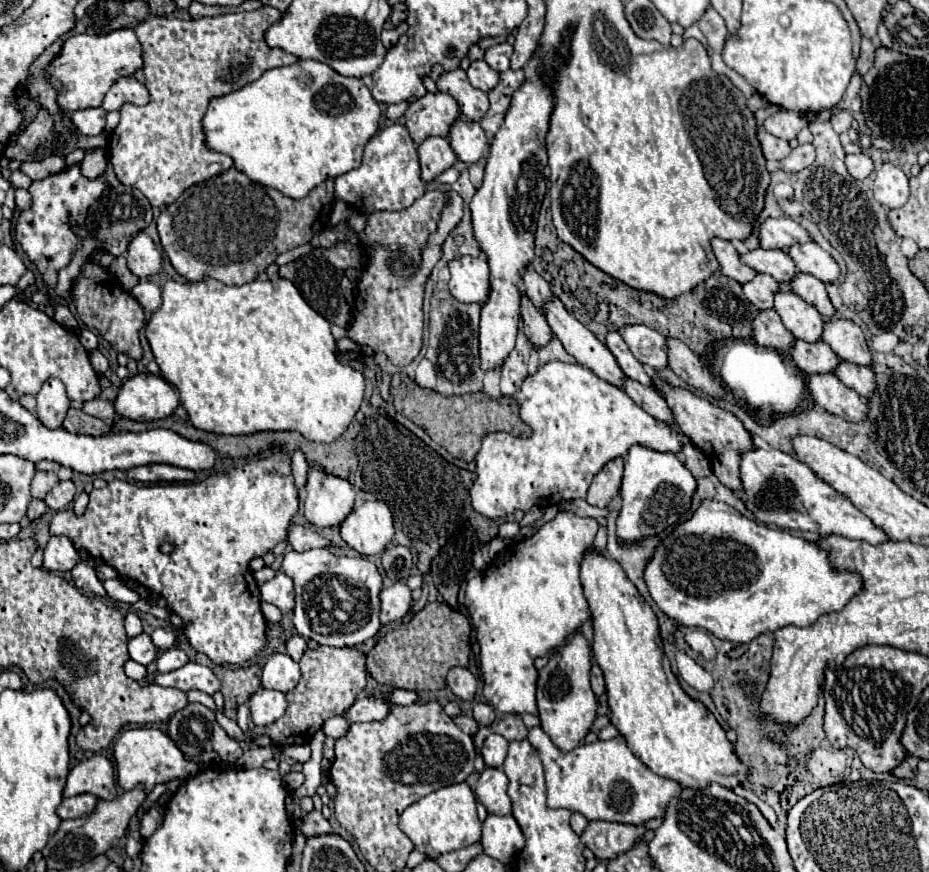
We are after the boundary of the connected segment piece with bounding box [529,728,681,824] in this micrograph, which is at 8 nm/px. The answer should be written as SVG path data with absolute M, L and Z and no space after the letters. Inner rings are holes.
M541 728L529 730L529 740L539 750L545 768L549 808L581 812L587 820L645 824L651 818L661 818L671 798L679 796L681 792L677 782L653 774L629 750L623 736L615 736L607 742L597 740L593 744L583 744L571 752L561 752Z

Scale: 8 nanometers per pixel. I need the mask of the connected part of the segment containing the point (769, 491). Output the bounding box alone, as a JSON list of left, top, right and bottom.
[739,446,887,544]

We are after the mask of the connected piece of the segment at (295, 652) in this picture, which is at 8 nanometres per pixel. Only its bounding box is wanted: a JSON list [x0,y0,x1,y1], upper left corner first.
[285,636,307,662]

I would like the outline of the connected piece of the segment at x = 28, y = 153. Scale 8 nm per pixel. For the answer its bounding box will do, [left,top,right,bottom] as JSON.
[5,108,107,162]

